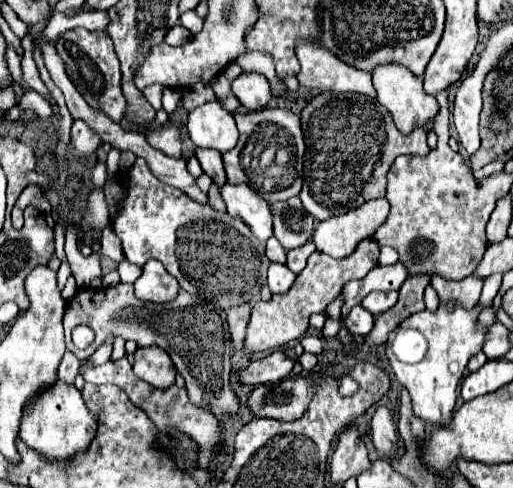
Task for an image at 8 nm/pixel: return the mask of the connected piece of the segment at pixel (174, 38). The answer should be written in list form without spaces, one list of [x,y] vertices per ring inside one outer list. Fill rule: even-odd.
[[[176,25],[176,27],[172,27],[170,31],[168,31],[168,35],[166,35],[166,43],[168,45],[182,45],[182,43],[186,43],[190,39],[190,33],[182,27],[182,25]]]

